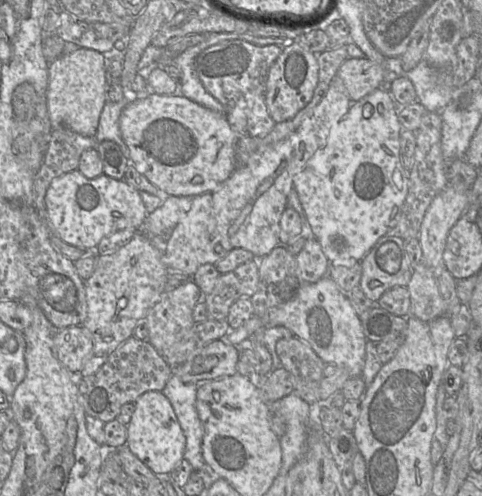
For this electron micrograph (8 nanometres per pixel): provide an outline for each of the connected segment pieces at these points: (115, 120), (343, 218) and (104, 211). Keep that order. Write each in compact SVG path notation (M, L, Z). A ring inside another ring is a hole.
M124 89L124 99L115 103L107 101L100 115L95 135L98 143L105 140L111 140L118 144L127 159L130 157L130 151L123 140L119 126L119 118L123 109L136 99L136 92L132 89Z
M380 87L357 102L333 125L327 145L317 151L293 177L296 190L314 237L332 265L358 263L374 244L396 227L407 195L407 172L400 161L401 125L396 115L396 103L386 88Z
M78 169L51 181L45 194L45 205L52 231L65 243L81 250L96 250L104 237L116 231L141 228L148 215L139 191L125 180L116 180L103 173L89 179ZM114 211L121 217L114 217Z

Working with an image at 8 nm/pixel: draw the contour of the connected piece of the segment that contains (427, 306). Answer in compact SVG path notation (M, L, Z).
M423 263L412 270L407 289L410 294L410 316L422 321L431 321L446 315L446 307L433 271Z

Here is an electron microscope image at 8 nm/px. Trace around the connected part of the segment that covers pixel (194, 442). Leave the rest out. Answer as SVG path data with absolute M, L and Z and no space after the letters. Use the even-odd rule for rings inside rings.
M177 375L167 381L162 393L169 399L186 437L184 459L194 471L206 464L202 454L203 425L196 407L197 383L185 383Z

